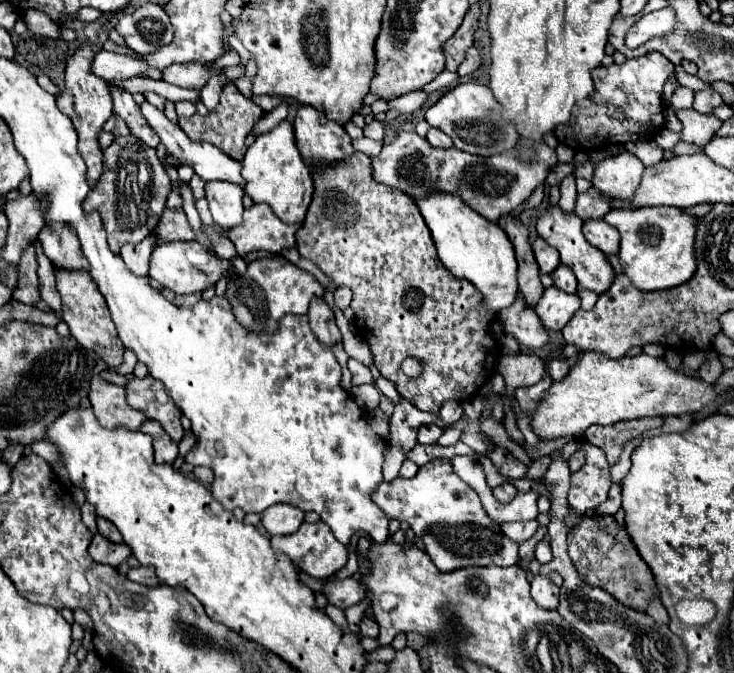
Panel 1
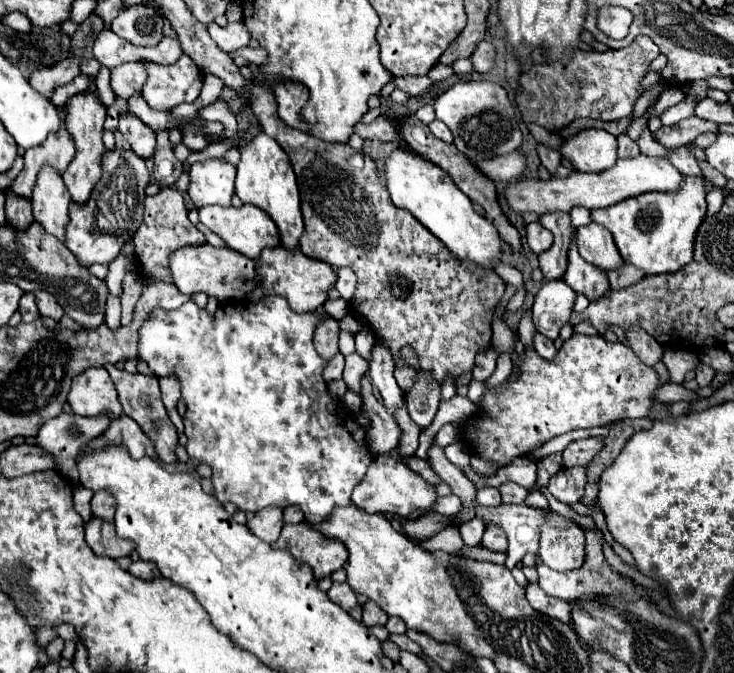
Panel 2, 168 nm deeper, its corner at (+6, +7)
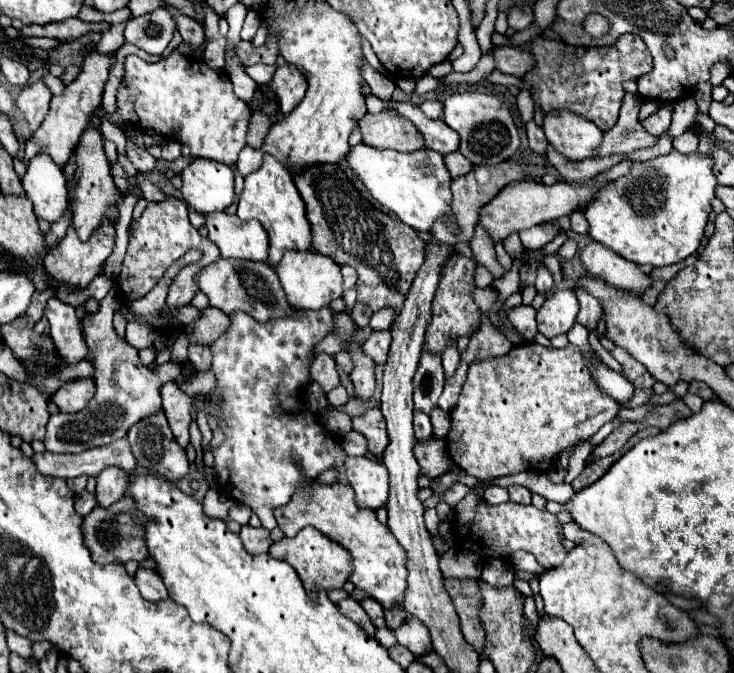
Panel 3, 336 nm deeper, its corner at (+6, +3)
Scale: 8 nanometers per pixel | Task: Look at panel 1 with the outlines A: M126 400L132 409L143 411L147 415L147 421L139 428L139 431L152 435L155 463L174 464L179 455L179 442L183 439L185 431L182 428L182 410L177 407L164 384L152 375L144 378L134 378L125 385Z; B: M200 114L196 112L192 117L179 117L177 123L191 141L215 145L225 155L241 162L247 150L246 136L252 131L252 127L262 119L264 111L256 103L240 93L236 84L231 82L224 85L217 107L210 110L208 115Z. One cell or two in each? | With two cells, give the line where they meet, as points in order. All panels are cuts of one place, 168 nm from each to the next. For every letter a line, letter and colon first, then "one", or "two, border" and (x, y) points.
A: two, border (148, 420), (154, 418), (161, 424), (165, 432), (174, 441), (178, 442)
B: one

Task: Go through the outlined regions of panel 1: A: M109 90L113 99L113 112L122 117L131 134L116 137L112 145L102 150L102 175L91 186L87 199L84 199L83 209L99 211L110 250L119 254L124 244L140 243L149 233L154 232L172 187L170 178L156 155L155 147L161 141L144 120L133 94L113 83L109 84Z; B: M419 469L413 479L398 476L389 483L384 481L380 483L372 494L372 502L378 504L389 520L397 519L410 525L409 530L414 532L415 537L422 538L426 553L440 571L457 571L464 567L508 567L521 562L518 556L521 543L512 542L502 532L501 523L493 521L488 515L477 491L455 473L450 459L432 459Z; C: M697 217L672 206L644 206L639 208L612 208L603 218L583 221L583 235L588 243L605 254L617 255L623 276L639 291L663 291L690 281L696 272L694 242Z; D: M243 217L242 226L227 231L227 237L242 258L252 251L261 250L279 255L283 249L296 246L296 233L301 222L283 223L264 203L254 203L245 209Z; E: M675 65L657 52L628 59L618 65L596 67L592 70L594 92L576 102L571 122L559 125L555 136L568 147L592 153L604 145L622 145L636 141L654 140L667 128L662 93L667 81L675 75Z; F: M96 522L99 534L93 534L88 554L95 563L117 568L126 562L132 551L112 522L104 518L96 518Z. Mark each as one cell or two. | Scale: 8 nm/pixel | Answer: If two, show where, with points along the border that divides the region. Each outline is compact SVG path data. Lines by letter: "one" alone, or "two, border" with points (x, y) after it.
A: two, border (130, 134), (134, 134), (154, 148)
B: one
C: two, border (602, 219), (611, 224), (619, 234), (617, 254)
D: one
E: one
F: two, border (98, 534), (105, 536), (113, 542), (122, 542)

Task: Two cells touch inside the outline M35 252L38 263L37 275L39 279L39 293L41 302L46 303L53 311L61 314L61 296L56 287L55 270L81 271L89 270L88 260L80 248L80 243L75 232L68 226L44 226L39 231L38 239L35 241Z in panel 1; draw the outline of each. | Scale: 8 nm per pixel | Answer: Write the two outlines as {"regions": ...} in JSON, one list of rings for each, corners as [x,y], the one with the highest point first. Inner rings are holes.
{"regions":[[[[44,226],[39,231],[37,241],[40,241],[44,254],[50,259],[55,270],[89,270],[88,260],[85,259],[77,235],[71,227]]],[[[37,240],[35,241],[35,252],[41,302],[46,303],[53,311],[61,314],[61,296],[56,287],[55,267],[44,254],[40,241]]]]}

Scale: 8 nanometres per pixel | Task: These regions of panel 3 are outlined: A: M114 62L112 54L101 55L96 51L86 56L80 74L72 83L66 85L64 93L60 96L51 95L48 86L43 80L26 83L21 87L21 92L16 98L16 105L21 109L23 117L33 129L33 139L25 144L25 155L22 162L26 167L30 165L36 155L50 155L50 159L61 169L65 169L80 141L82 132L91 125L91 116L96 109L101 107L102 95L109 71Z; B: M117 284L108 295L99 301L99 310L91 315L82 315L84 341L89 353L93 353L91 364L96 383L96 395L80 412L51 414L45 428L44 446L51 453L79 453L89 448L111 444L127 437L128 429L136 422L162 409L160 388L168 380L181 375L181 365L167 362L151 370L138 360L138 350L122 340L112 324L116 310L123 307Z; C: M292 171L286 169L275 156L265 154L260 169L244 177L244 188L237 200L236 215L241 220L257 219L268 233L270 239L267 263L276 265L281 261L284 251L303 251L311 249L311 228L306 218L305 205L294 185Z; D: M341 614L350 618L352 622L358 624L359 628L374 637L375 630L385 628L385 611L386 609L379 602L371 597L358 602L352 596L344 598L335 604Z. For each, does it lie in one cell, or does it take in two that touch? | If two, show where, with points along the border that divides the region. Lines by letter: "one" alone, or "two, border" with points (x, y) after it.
A: two, border (53, 96), (49, 101), (49, 109), (45, 117), (34, 132)
B: one
C: one
D: two, border (359, 602), (371, 622), (377, 628)

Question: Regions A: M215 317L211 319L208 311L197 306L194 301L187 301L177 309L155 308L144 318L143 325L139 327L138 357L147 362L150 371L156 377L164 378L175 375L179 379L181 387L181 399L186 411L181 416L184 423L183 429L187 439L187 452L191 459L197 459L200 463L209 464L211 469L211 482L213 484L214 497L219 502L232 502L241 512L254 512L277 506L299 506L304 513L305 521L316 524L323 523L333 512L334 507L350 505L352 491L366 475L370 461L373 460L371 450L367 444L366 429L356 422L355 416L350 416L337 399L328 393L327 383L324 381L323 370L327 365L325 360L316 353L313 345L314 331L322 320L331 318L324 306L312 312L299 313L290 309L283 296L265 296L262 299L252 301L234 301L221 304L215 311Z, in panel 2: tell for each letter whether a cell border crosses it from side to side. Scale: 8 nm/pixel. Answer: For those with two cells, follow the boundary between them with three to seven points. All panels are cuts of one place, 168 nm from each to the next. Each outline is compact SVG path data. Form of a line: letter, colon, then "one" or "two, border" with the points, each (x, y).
A: one

